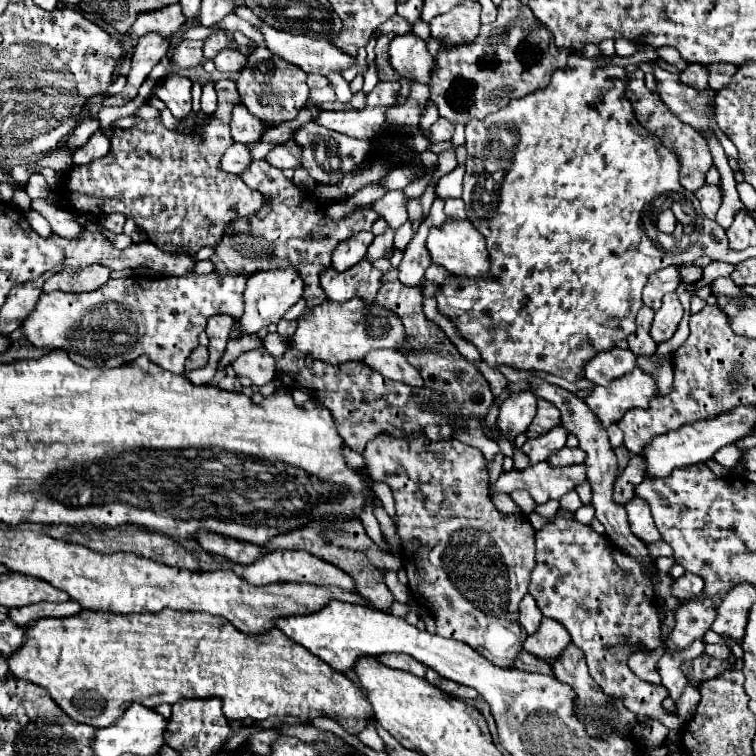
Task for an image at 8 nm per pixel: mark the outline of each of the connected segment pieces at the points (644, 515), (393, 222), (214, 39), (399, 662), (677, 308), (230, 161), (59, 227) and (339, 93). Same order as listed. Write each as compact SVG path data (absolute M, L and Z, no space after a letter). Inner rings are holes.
M633 497L625 509L628 516L631 531L645 543L651 545L651 541L661 541L662 537L659 531L655 529L655 523L649 511L649 505L643 499Z
M401 189L391 191L383 199L375 201L375 209L385 217L385 221L393 229L401 227L407 221L407 197Z
M217 31L217 33L213 33L213 35L209 35L209 37L205 39L203 57L206 60L212 60L215 58L215 55L218 55L221 49L225 49L225 47L227 47L227 35L221 33L221 31ZM205 45L207 45L207 49L205 49Z
M383 653L377 657L381 665L385 667L391 667L391 669L399 669L399 671L405 671L405 673L411 673L415 677L423 677L427 667L419 661L415 661L413 657L407 657L403 653Z
M667 293L663 297L663 305L655 313L655 319L651 325L653 341L663 343L663 341L671 339L681 323L681 317L683 317L683 305L681 305L677 293Z
M233 143L231 149L227 149L227 153L223 153L223 165L219 165L223 171L227 173L235 173L239 175L243 169L247 169L251 163L251 155L249 149L245 145Z
M33 199L33 201L31 201L31 209L37 211L37 213L41 213L41 215L49 221L51 229L53 229L57 235L63 235L65 239L69 239L69 237L75 239L75 237L83 231L83 229L77 225L77 221L73 219L71 213L61 211L61 209L55 207L55 201L53 201L53 199Z
M332 73L327 76L329 83L335 88L337 101L341 103L349 102L353 96L350 89L350 83L342 77L339 73Z

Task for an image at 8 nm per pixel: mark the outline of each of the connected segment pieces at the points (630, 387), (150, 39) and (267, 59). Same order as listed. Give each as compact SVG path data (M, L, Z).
M633 369L623 377L617 377L607 387L593 387L593 393L585 399L587 407L595 413L603 427L619 423L625 411L649 405L649 399L657 393L657 385L651 375L641 369Z
M149 33L141 37L135 47L135 55L131 59L131 69L127 73L127 85L119 93L119 97L123 97L125 101L133 99L139 93L139 87L143 85L151 69L161 61L161 57L167 55L167 51L169 51L169 41L159 37L157 33Z
M257 47L249 53L247 57L247 69L243 69L243 73L239 73L237 77L237 91L241 95L243 105L255 113L255 117L259 117L261 121L267 123L283 123L283 121L291 121L299 115L299 111L305 107L307 97L309 97L309 87L305 83L307 73L301 71L297 65L291 65L287 61L283 61L281 57L273 55L271 51L267 51L265 47Z

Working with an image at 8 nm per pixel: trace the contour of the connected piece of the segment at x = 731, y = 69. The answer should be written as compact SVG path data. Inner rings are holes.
M719 61L715 65L709 65L709 87L717 89L717 91L723 89L731 81L731 77L735 75L735 71L737 71L735 65L723 63L723 61Z

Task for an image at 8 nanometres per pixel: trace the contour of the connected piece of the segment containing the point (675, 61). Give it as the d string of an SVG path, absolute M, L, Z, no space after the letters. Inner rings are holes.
M663 47L663 49L657 49L659 51L659 55L661 55L661 59L663 61L667 61L669 65L675 65L677 69L685 69L689 63L685 63L683 61L683 57L679 57L679 52L676 49L667 49L667 47Z

